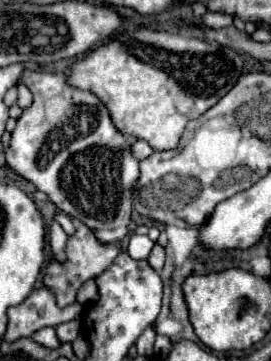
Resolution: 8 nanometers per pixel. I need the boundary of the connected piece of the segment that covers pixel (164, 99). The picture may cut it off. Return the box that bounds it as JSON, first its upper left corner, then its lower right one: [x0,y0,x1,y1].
[69,29,243,151]

